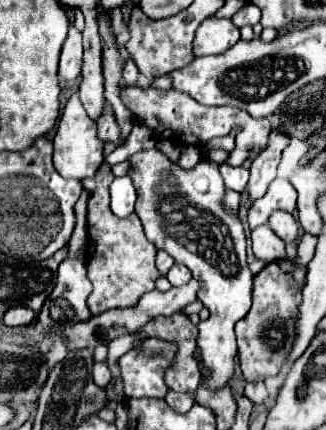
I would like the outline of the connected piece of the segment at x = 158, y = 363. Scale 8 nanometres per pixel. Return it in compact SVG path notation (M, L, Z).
M147 340L141 350L129 350L119 358L121 378L127 398L165 398L165 368L175 358L175 344L163 340Z

